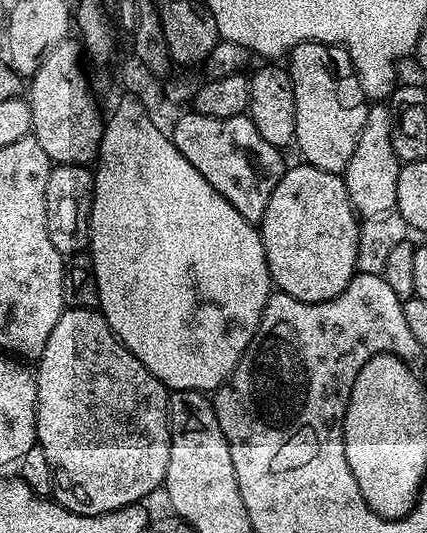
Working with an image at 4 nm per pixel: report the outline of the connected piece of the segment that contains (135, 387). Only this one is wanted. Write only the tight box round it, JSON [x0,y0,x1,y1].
[34,308,171,516]

